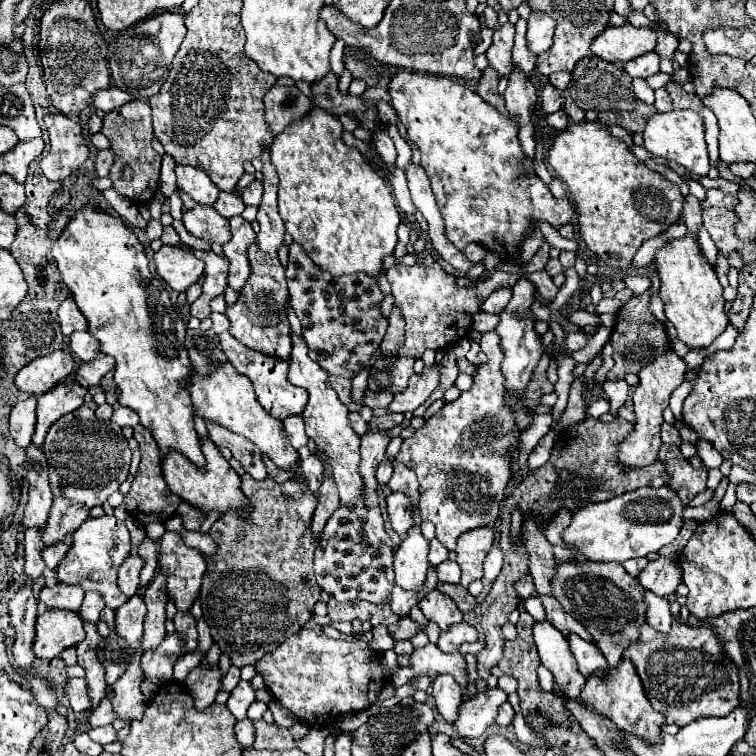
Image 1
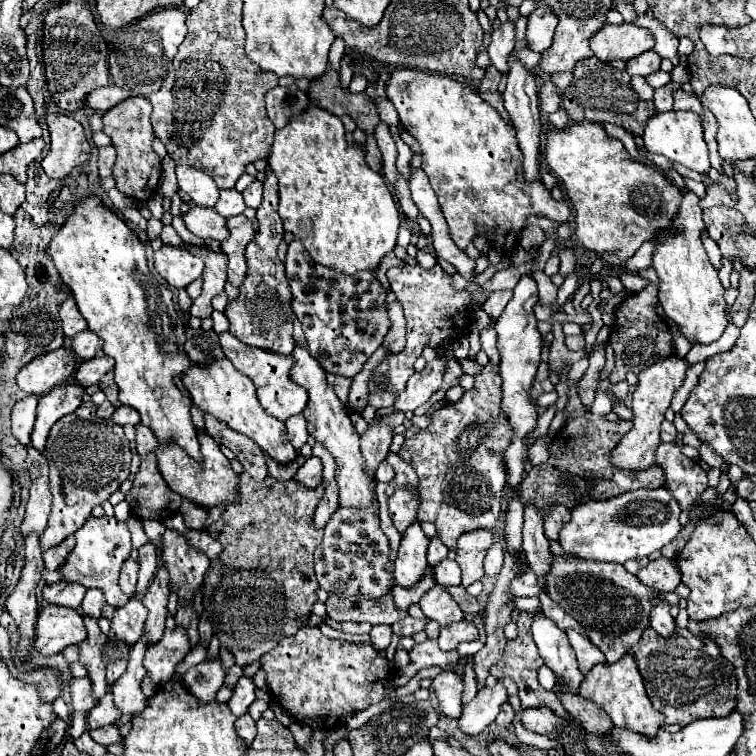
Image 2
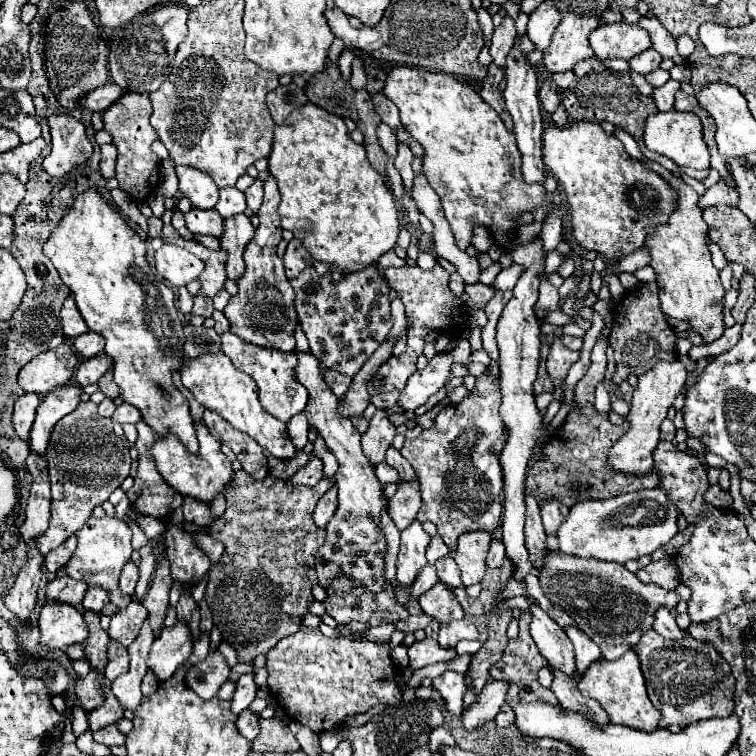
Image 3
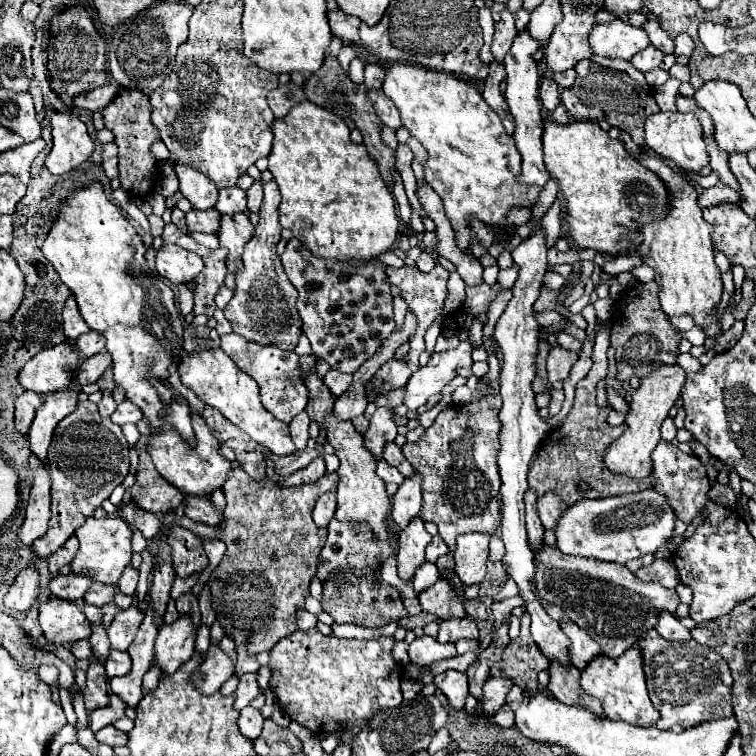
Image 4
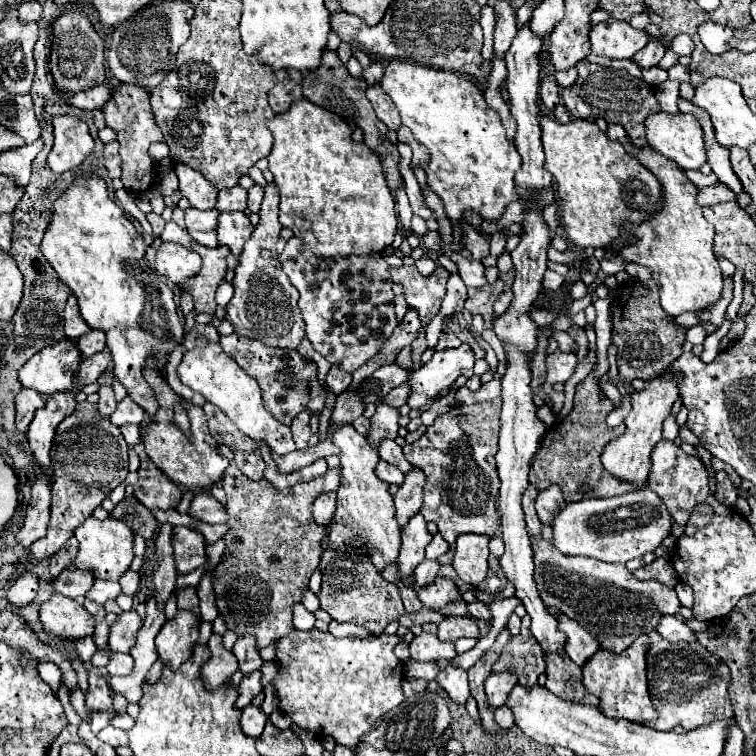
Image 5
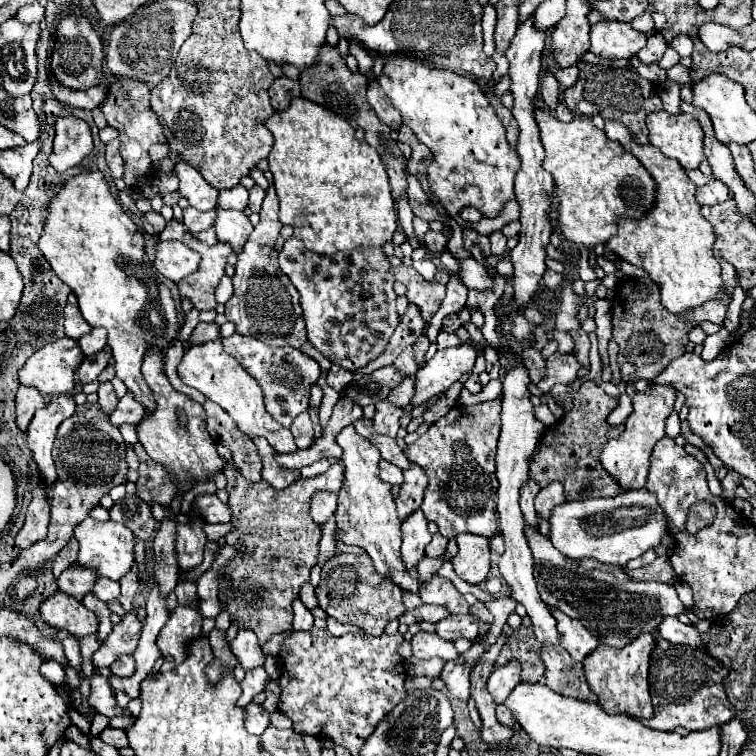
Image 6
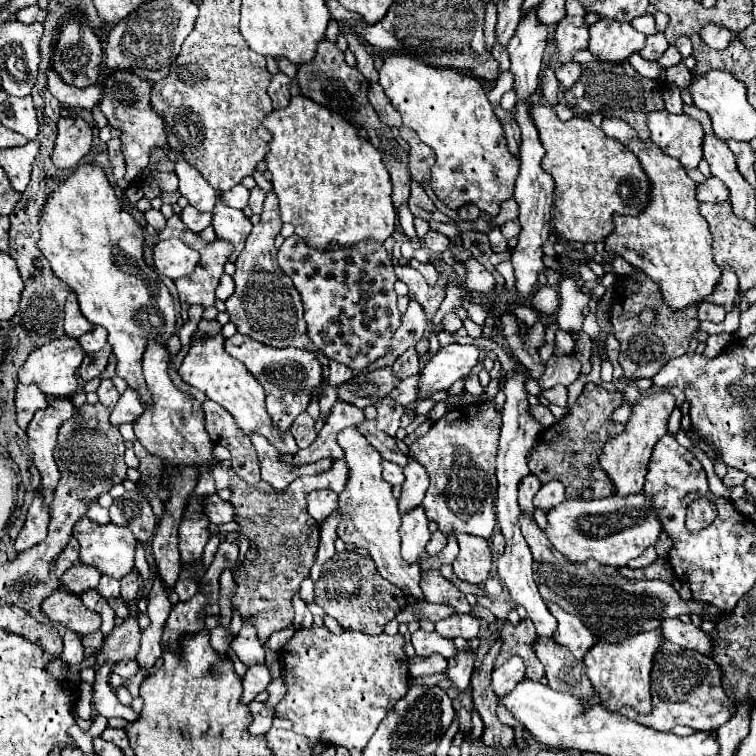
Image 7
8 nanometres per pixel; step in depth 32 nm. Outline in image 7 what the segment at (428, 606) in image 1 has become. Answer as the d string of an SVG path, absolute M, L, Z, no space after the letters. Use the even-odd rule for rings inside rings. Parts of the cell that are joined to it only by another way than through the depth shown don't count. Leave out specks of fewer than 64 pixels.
M426 570L422 574L422 584L426 602L436 602L436 604L448 604L452 606L458 614L468 614L472 612L472 606L468 604L466 596L454 586L452 580L444 578L438 570Z

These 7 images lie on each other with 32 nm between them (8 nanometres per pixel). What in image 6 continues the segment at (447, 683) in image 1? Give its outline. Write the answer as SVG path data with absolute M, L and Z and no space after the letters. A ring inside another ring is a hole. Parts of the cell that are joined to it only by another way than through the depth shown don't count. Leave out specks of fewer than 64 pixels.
M462 656L446 662L440 678L446 682L446 686L454 698L458 698L458 700L470 698L470 666L464 662Z

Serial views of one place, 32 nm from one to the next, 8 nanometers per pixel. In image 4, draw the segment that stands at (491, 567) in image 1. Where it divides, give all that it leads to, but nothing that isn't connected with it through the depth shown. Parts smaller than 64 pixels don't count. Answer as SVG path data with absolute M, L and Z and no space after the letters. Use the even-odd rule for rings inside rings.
M492 536L492 540L490 540L490 560L500 562L502 556L504 556L504 544L498 536Z

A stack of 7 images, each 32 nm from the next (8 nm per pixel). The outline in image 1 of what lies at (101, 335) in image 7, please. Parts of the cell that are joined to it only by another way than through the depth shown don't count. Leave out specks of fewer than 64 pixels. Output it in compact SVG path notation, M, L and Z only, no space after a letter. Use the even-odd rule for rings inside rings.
M86 330L74 332L70 336L70 350L78 360L88 362L88 360L94 360L100 354L100 342Z

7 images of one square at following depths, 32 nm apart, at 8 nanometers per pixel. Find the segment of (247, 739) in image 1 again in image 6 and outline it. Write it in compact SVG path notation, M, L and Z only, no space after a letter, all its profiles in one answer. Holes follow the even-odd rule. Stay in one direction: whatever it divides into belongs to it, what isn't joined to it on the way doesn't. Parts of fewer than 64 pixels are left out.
M256 702L248 704L246 706L246 728L248 728L248 732L260 736L268 726L270 726L270 712L266 712L262 704L256 704Z

